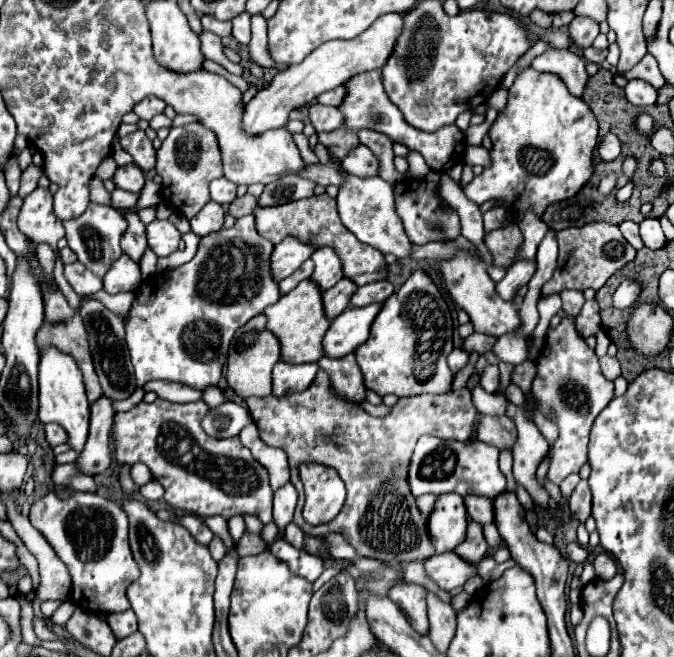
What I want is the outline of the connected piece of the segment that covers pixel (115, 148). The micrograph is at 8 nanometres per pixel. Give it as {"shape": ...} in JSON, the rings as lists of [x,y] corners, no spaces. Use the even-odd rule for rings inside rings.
{"shape":[[[114,140],[114,144],[112,144],[112,158],[116,160],[118,166],[124,166],[124,164],[130,164],[130,162],[132,162],[132,156],[128,156],[128,154],[122,150],[122,146],[118,144],[118,140]]]}

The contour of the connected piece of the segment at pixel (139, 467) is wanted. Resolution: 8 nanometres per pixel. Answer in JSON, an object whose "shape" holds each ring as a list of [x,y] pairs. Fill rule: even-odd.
{"shape":[[[134,464],[134,466],[130,466],[130,478],[134,480],[134,484],[136,486],[142,486],[142,484],[146,484],[148,480],[152,480],[152,474],[150,474],[150,470],[144,466],[144,464]]]}

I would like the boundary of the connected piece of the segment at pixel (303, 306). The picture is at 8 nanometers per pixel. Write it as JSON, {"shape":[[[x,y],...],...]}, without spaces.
{"shape":[[[302,280],[292,292],[282,296],[276,304],[264,310],[268,318],[268,330],[274,332],[282,346],[282,360],[304,364],[304,362],[318,362],[324,356],[322,338],[330,326],[330,320],[324,314],[322,290],[312,280]]]}

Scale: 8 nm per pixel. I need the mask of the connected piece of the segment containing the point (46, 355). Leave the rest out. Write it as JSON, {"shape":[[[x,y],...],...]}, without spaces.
{"shape":[[[38,346],[40,352],[40,370],[38,370],[38,382],[40,382],[40,422],[56,422],[66,428],[68,432],[68,444],[72,450],[82,452],[86,436],[88,436],[88,418],[90,418],[90,404],[86,400],[84,384],[80,368],[76,366],[74,358],[70,354],[64,354],[62,350],[56,350],[56,346]]]}

